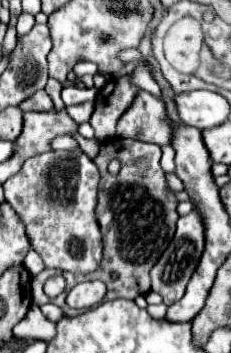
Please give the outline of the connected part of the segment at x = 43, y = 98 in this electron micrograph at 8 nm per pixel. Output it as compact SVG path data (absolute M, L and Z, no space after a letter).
M37 90L35 96L29 96L27 100L23 100L19 104L19 108L23 112L29 112L29 110L41 110L41 112L47 112L47 110L53 110L53 102L49 100L49 94L45 90Z

